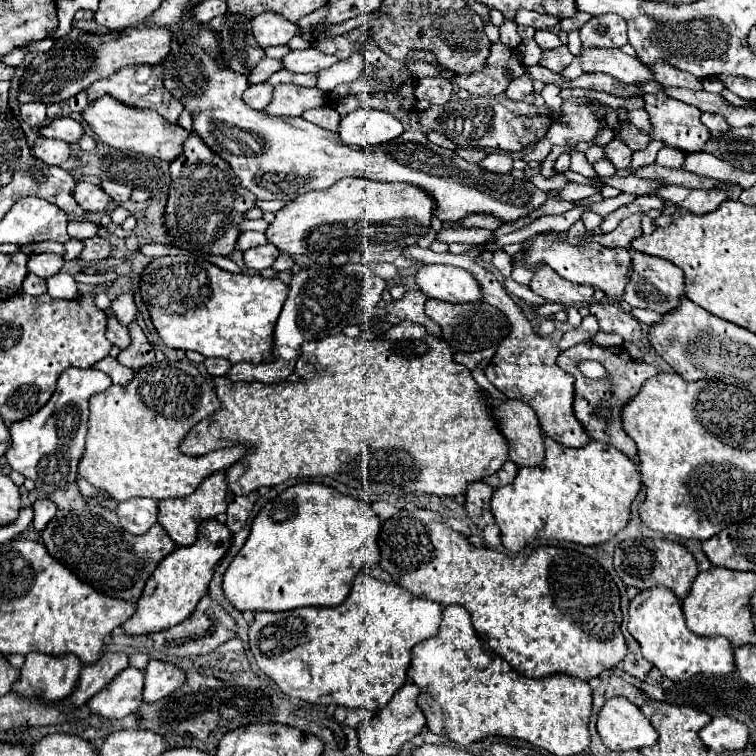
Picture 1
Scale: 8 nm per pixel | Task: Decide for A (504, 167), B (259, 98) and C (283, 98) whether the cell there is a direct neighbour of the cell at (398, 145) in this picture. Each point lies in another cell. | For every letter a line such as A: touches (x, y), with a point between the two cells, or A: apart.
A: touches (491, 171)
B: touches (246, 104)
C: touches (281, 116)

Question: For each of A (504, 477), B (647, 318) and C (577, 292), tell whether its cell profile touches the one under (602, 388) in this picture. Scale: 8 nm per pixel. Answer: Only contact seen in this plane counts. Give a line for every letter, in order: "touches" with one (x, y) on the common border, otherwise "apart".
A: apart
B: apart
C: apart

